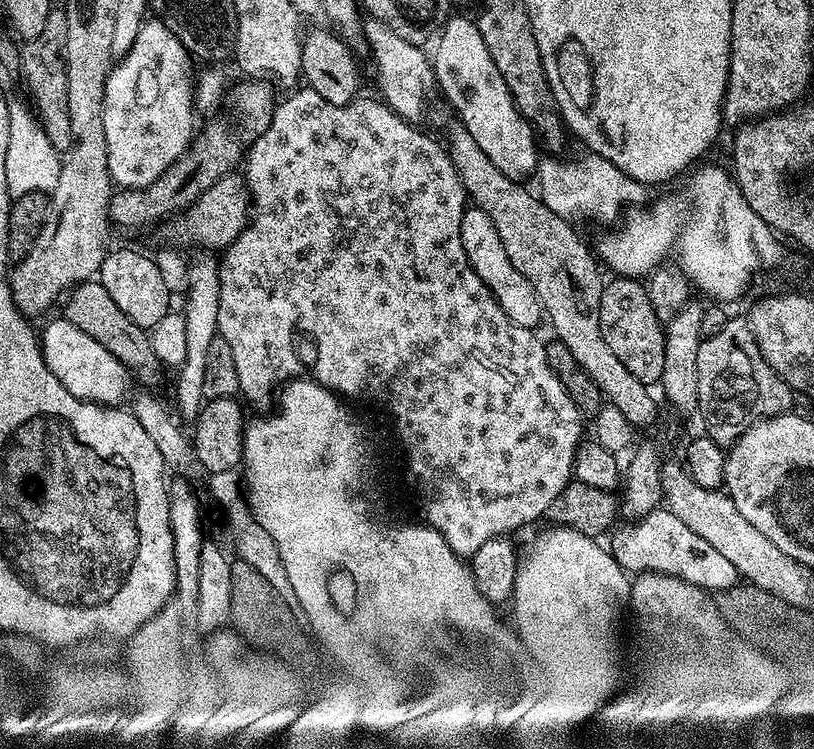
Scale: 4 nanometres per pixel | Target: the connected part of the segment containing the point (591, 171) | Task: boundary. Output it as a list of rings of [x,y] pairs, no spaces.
[[[591,154],[583,155],[577,160],[559,160],[556,156],[541,159],[534,173],[535,179],[540,179],[540,201],[550,206],[550,210],[554,210],[558,218],[577,222],[576,220],[582,219],[583,216],[593,216],[594,219],[611,225],[621,219],[622,213],[629,206],[640,206],[645,203],[644,184],[622,174],[622,170],[618,170],[614,162],[606,162],[606,158]]]

